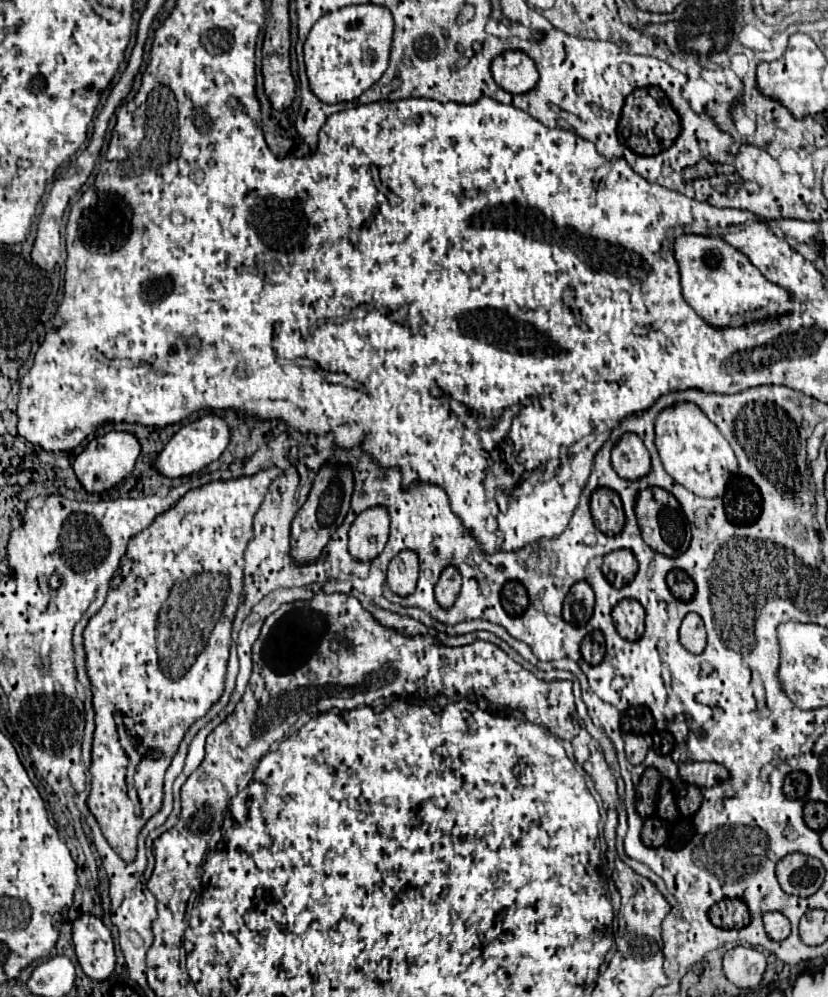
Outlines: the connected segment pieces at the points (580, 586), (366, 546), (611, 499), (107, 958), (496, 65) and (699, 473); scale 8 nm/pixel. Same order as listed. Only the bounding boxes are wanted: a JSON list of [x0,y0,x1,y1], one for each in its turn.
[[563,581,595,627],[349,507,389,561],[591,489,625,537],[73,915,115,981],[491,51,539,93],[655,403,739,497]]

